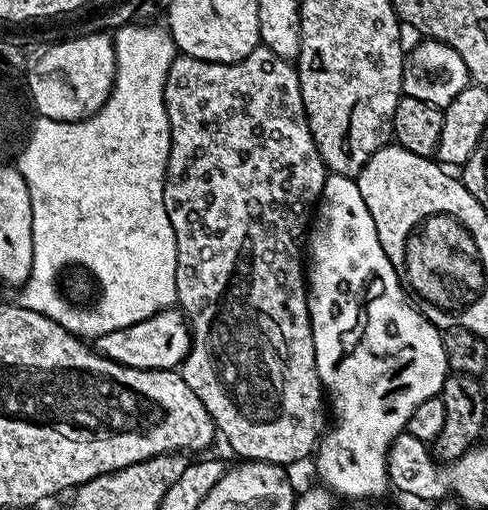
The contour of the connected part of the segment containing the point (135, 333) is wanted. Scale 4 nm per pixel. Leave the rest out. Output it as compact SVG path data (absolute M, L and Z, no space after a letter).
M163 309L149 319L141 319L141 323L133 323L130 327L121 327L117 331L109 331L94 338L93 348L103 357L125 367L178 370L191 349L191 326L188 325L182 309Z

